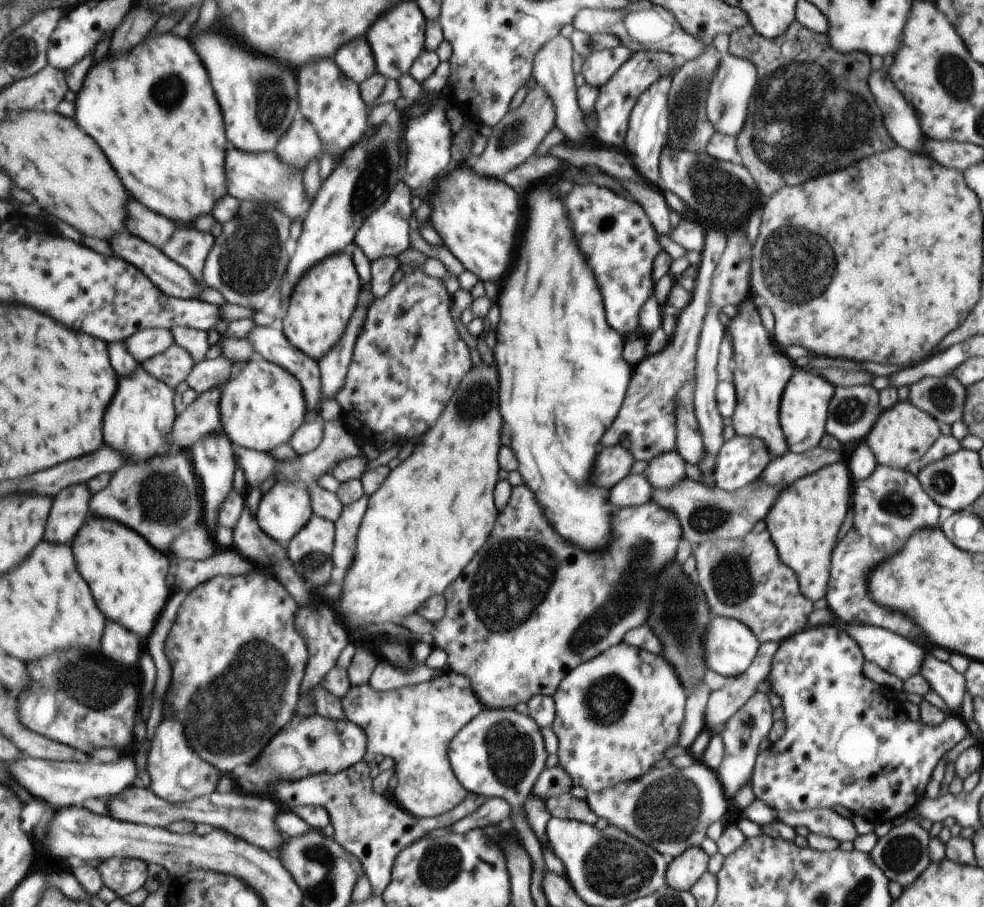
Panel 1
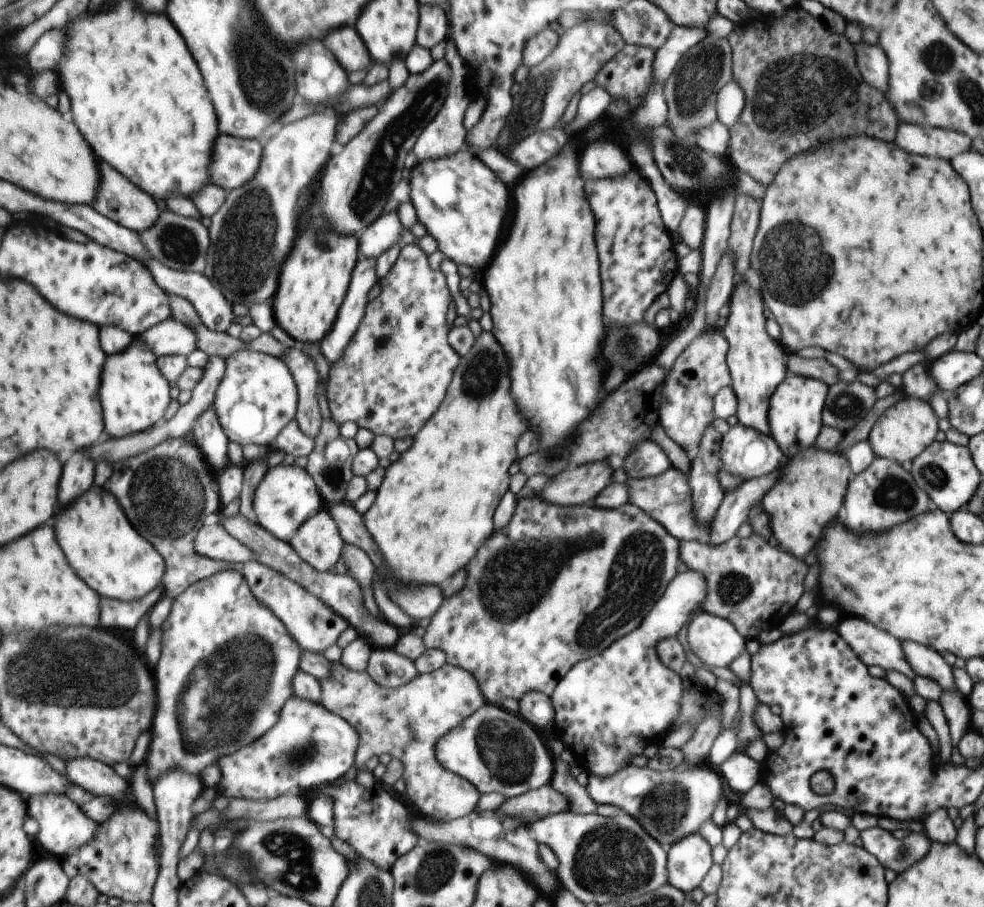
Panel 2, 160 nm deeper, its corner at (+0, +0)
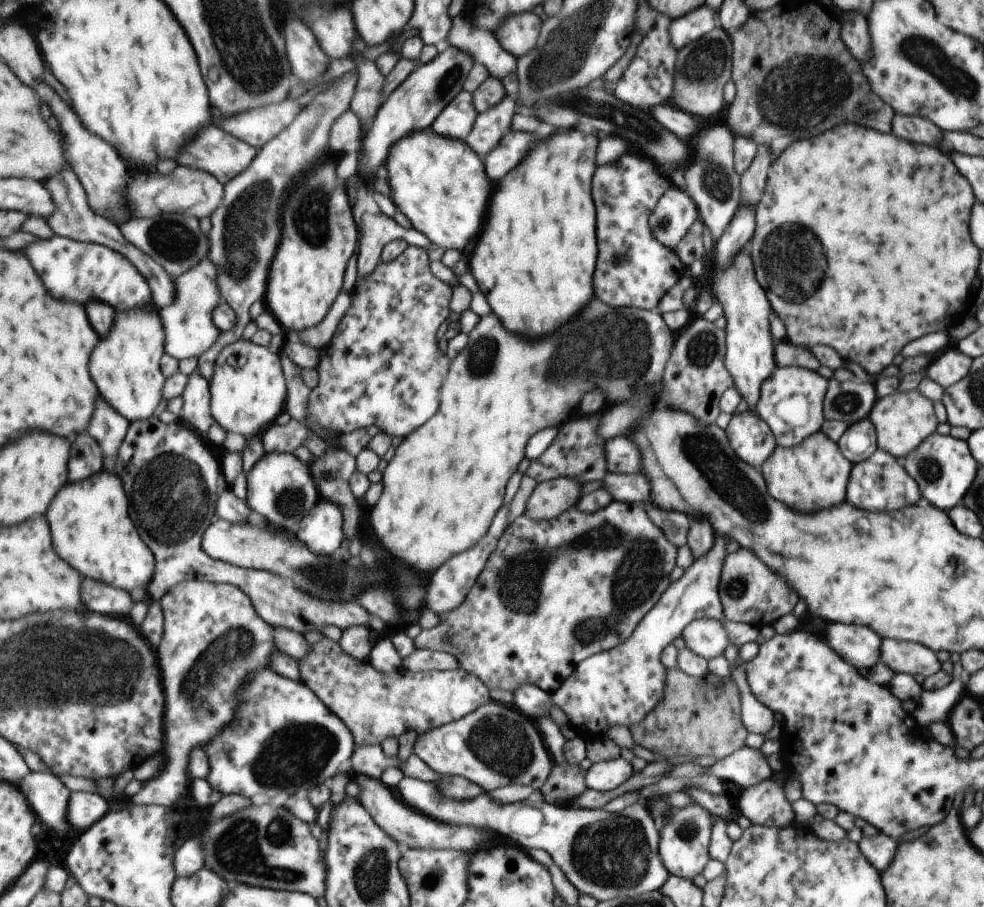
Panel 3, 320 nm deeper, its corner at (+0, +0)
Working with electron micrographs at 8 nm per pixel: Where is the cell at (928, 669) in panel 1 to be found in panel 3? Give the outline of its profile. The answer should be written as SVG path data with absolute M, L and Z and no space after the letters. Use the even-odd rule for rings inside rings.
M882 639L879 647L879 661L893 673L928 677L940 669L935 653L915 642Z

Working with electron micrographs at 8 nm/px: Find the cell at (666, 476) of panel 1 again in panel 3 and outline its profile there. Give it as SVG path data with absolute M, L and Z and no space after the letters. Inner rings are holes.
M615 436L607 440L603 444L603 454L605 454L605 466L609 472L633 474L639 470L639 452L623 436Z

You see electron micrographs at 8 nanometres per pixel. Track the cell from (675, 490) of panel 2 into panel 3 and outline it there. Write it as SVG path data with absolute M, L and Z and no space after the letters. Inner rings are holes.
M605 473L602 480L603 488L611 494L613 500L637 504L649 502L649 484L641 474L609 474Z

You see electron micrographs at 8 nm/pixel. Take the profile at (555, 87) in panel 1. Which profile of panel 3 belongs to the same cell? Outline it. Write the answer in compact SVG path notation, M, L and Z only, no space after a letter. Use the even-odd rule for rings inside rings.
M532 11L512 14L494 30L493 36L505 52L517 58L536 45L541 23Z

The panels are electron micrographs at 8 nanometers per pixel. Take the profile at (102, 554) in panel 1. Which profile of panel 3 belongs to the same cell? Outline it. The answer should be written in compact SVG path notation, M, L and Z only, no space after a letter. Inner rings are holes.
M101 472L85 482L69 482L53 506L49 506L53 544L65 562L77 566L81 574L103 580L111 586L133 590L148 588L156 574L156 555L145 544L129 516L129 500L119 474Z

